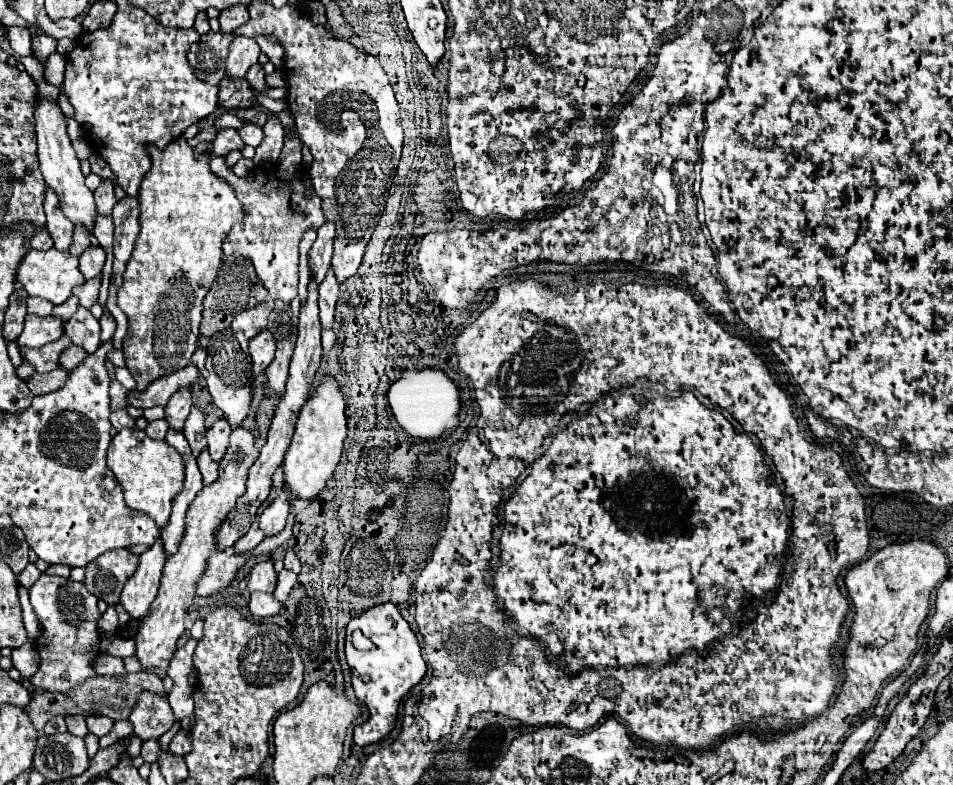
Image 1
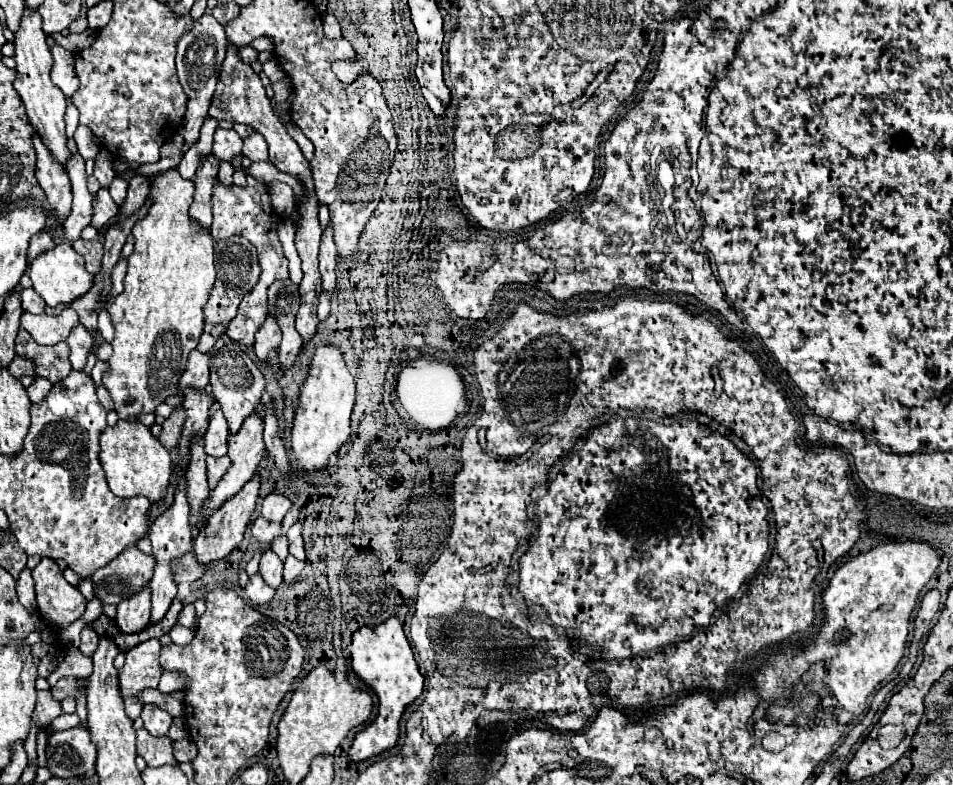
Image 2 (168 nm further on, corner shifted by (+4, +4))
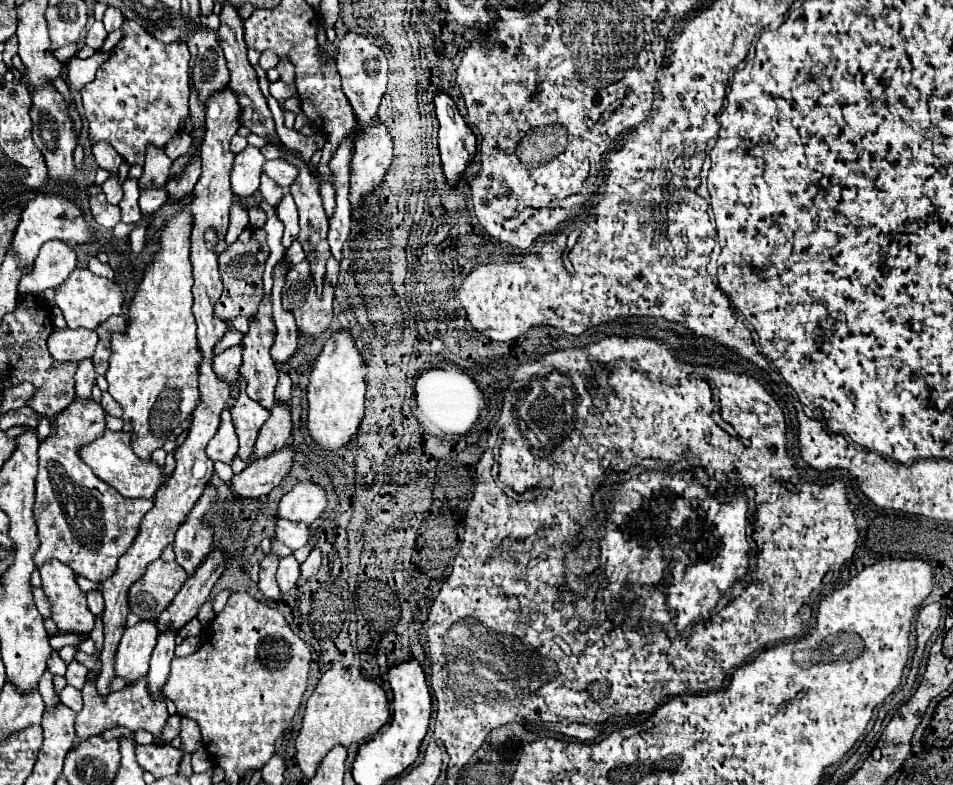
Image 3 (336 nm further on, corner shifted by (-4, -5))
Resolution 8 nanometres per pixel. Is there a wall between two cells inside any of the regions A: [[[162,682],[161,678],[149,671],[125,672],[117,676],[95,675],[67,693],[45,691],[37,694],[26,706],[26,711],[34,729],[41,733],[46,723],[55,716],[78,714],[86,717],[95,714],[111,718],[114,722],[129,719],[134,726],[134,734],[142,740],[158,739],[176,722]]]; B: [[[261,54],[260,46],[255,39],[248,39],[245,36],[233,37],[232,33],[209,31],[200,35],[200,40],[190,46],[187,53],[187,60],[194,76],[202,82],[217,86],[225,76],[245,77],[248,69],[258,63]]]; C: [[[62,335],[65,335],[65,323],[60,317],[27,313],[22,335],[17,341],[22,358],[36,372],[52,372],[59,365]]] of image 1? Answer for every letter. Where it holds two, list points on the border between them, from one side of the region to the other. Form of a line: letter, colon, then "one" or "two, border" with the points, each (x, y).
A: two, border (165, 696), (145, 690), (138, 697), (129, 713), (129, 718)
B: two, border (233, 37), (225, 59), (225, 75)
C: two, border (59, 341), (45, 343), (39, 347), (24, 345), (21, 347)

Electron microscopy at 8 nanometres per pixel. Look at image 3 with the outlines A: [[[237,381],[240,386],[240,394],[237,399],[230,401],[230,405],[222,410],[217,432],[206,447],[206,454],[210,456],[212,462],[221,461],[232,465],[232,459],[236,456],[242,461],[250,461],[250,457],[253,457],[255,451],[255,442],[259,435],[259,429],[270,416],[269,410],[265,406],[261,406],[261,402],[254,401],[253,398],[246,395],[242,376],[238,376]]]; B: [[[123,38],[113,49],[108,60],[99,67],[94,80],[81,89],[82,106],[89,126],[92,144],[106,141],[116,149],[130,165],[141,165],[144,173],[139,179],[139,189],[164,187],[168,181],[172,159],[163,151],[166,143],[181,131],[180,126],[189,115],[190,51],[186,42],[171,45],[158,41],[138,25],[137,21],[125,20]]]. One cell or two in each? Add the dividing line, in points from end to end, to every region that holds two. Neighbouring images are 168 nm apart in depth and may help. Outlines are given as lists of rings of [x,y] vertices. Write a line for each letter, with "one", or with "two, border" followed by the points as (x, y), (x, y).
A: two, border (230, 405), (230, 416), (238, 440), (237, 455)
B: two, border (163, 149), (151, 143), (145, 149), (143, 166)

